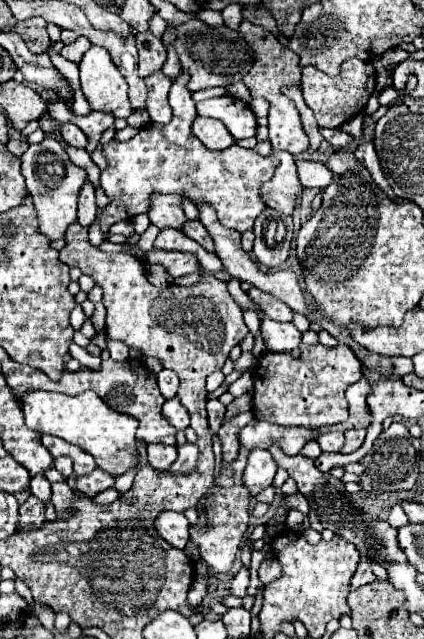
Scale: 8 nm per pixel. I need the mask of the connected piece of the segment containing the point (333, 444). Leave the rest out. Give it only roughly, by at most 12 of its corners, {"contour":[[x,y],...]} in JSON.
{"contour":[[327,432],[317,438],[323,452],[343,448],[343,432]]}

